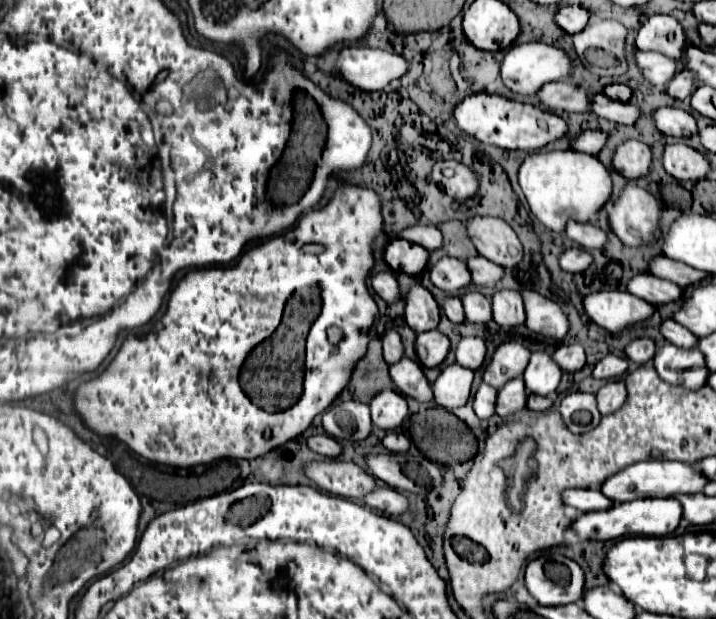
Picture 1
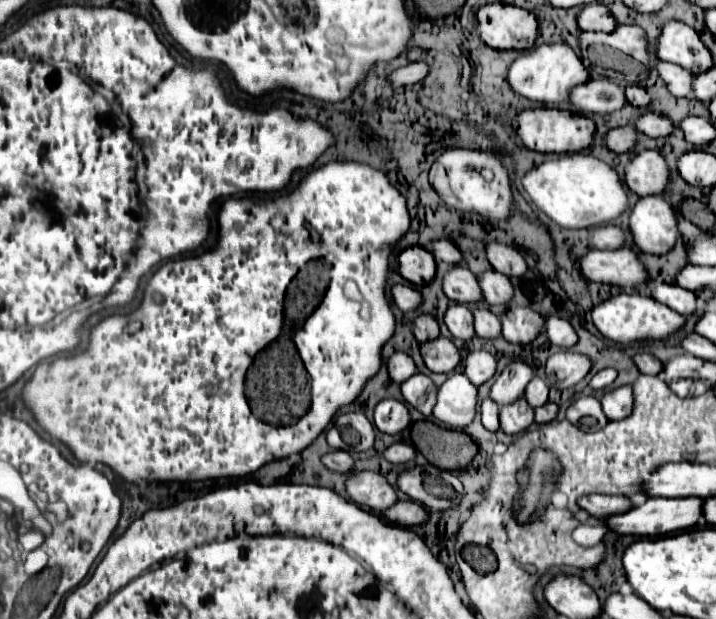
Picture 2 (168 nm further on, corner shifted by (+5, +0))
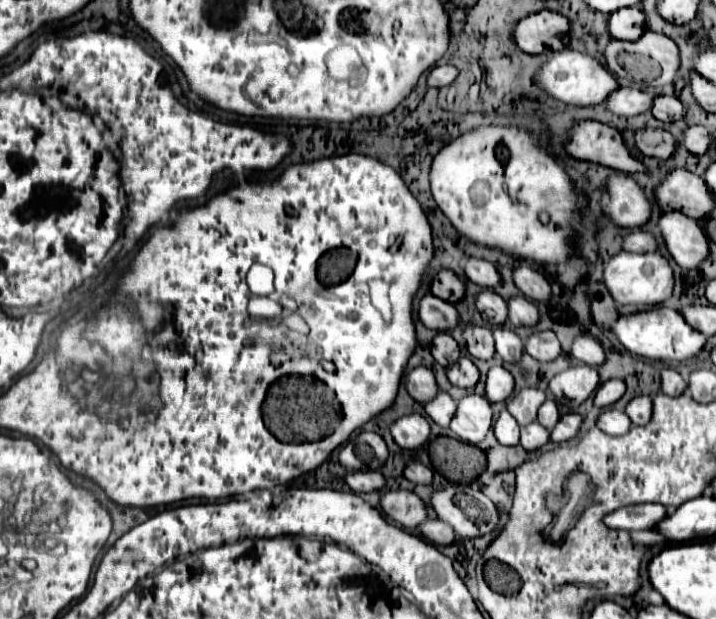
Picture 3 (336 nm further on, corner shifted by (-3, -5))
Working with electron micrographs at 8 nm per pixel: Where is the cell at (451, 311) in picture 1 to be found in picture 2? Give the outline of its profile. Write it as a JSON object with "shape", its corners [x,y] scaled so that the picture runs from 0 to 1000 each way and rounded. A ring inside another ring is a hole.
{"shape":[[[637,491],[637,494],[626,498],[626,504],[620,511],[620,523],[631,536],[631,543],[645,549],[645,553],[654,553],[654,549],[659,549],[665,543],[665,536],[662,536],[662,511],[645,491]]]}

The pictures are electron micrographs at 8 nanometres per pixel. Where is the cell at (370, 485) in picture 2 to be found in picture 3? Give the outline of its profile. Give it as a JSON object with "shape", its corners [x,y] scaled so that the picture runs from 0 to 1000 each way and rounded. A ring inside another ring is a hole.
{"shape":[[[534,790],[531,816],[545,838],[550,838],[553,845],[559,845],[567,855],[578,855],[598,835],[592,809],[581,803],[575,793]]]}

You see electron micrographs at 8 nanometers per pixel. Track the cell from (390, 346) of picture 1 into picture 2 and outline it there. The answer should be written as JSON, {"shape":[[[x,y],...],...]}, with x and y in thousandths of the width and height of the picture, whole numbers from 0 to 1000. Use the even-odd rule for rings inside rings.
{"shape":[[[553,569],[553,572],[547,572],[547,578],[542,582],[542,601],[545,601],[547,617],[561,620],[567,611],[573,611],[573,607],[581,601],[581,588],[578,588],[578,582],[575,582],[570,572]]]}

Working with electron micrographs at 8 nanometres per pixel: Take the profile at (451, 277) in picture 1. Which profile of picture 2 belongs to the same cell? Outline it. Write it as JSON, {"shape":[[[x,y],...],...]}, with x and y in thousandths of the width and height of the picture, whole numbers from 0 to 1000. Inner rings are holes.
{"shape":[[[634,430],[620,446],[620,475],[640,491],[665,491],[673,485],[673,468],[668,465],[665,446],[651,430]]]}

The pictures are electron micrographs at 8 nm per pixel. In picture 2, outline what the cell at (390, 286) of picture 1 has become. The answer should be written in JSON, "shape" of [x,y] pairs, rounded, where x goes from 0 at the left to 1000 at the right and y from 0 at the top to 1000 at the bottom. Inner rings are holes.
{"shape":[[[559,459],[550,462],[547,481],[561,504],[575,504],[575,501],[584,501],[589,494],[589,475],[575,462],[559,462]]]}

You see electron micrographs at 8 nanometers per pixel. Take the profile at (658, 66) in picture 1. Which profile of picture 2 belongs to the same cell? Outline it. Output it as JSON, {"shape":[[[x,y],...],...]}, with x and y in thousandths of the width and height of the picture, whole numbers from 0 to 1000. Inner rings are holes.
{"shape":[[[919,100],[919,116],[941,155],[964,155],[966,152],[969,120],[958,116],[958,110],[953,110],[947,103],[936,103],[936,100]]]}

